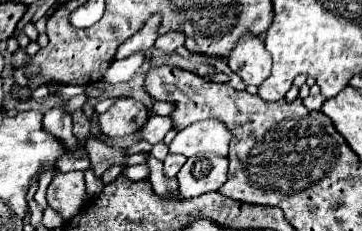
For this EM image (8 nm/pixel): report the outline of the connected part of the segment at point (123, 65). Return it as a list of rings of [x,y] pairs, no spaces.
[[[135,52],[131,54],[129,58],[125,60],[115,60],[109,70],[103,74],[103,82],[107,84],[121,84],[121,82],[127,82],[135,72],[137,68],[143,64],[143,52]]]

